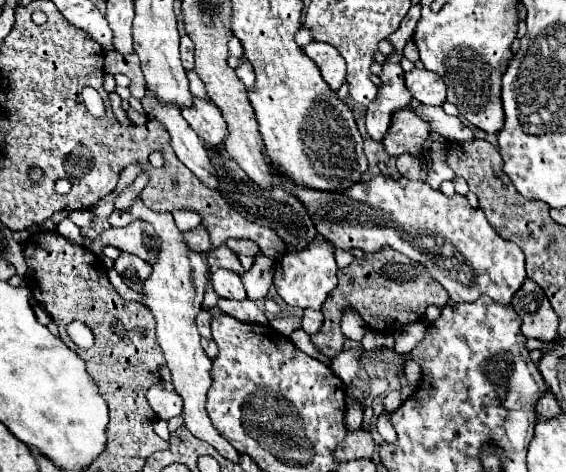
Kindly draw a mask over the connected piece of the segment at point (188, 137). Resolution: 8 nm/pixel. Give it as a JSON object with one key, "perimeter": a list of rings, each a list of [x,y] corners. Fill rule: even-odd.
{"perimeter":[[[146,90],[144,98],[142,98],[142,106],[144,106],[148,118],[158,120],[168,130],[170,144],[172,144],[178,160],[182,164],[186,164],[206,186],[218,188],[216,172],[214,172],[214,168],[210,164],[206,148],[200,142],[198,134],[182,118],[180,108],[164,106],[164,102],[160,102],[156,98],[156,94],[152,94],[150,90]]]}

